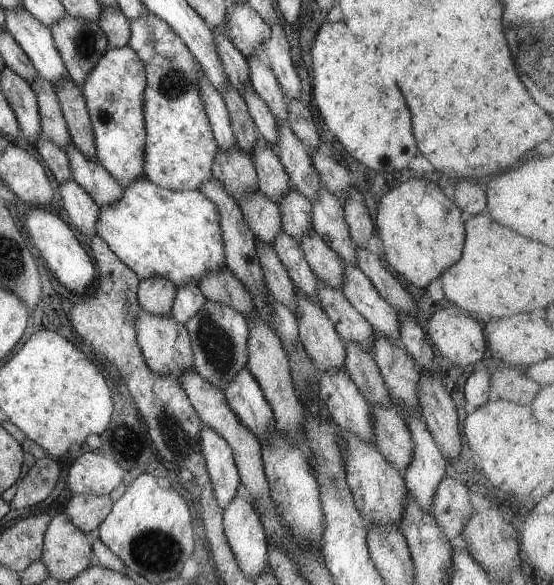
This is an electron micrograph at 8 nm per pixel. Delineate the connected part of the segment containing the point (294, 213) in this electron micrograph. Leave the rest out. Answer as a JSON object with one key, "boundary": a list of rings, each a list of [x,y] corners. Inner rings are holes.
{"boundary":[[[290,188],[286,197],[278,203],[281,215],[282,230],[286,235],[294,237],[298,243],[302,237],[313,230],[312,205],[304,195],[300,195],[296,189]]]}

